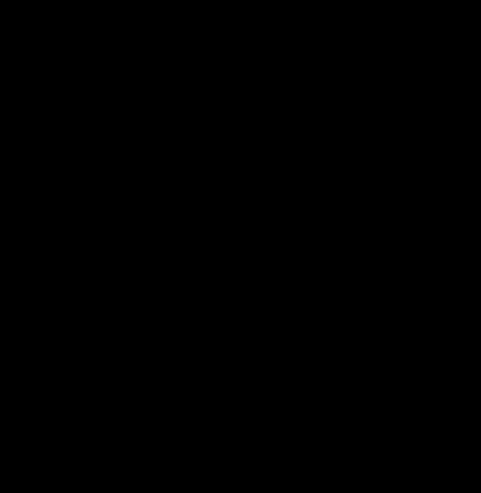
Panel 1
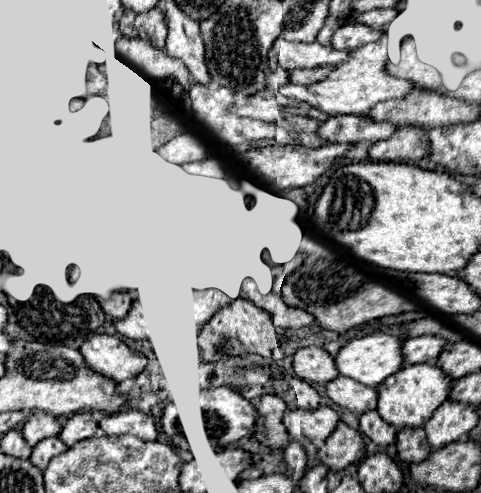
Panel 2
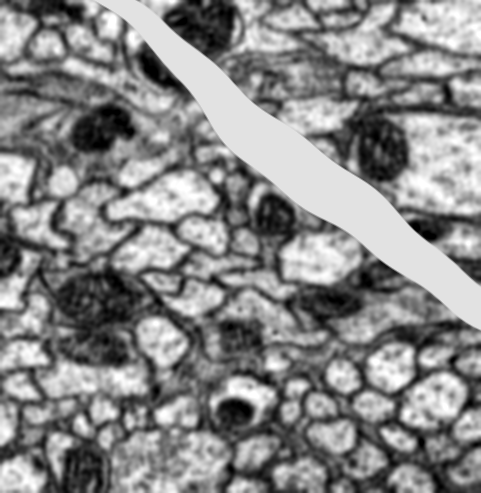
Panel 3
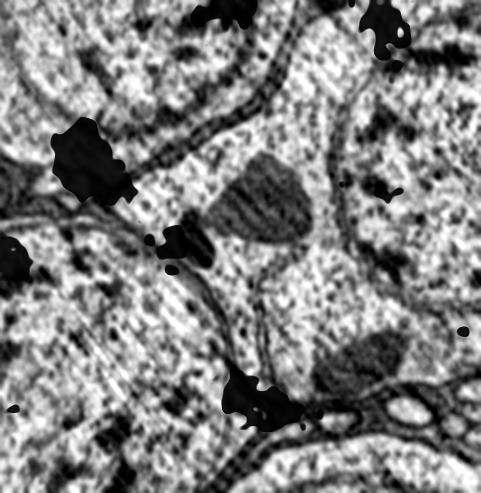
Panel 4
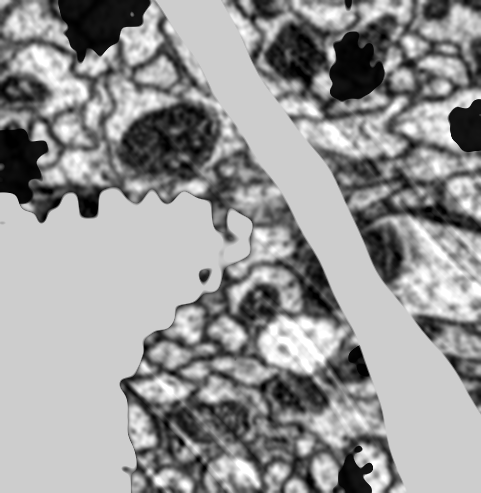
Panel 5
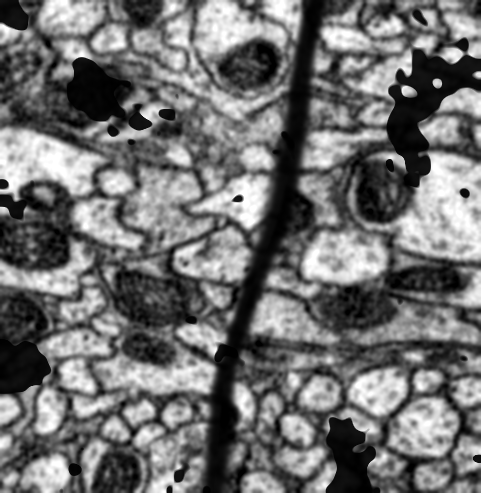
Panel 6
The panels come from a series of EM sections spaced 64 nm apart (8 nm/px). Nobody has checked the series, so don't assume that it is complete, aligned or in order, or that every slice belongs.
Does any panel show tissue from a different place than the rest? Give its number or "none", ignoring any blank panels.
4

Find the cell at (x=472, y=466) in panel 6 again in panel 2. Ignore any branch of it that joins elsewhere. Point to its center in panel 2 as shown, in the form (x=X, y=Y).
(x=450, y=422)

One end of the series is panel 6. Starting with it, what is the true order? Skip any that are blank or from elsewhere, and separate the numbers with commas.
6, 2, 3, 5

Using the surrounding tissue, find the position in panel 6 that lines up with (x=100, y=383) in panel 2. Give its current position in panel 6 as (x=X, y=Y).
(x=194, y=368)

